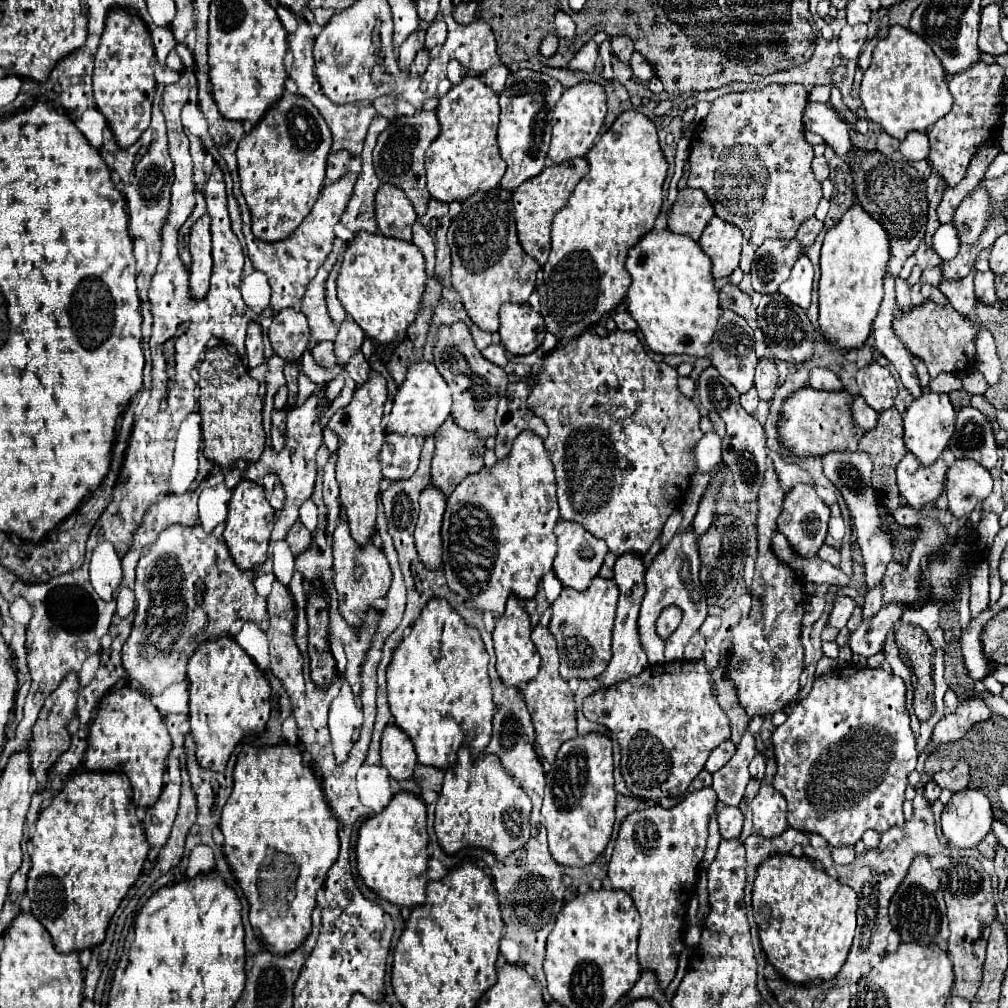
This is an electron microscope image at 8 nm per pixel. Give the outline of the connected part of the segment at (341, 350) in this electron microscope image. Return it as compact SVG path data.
M349 318L345 322L341 322L339 334L335 338L335 354L337 354L339 366L347 364L347 360L353 356L353 352L361 348L363 338L365 338L365 334L363 334L363 330L359 330L359 326L355 326L355 322L351 322Z

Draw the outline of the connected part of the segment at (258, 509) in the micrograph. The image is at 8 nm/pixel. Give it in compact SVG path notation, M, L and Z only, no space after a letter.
M241 480L235 486L233 496L229 500L229 516L227 516L227 522L225 522L227 526L223 532L223 538L231 552L231 558L235 560L235 564L241 570L251 570L265 562L273 522L275 522L275 510L267 502L263 486L259 486L257 482L251 482L251 480Z

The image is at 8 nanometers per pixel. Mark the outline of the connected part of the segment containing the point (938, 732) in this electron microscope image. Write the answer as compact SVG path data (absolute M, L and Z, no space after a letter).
M973 698L971 702L961 702L957 712L943 716L933 730L929 748L945 744L945 742L955 742L967 734L967 730L981 720L987 720L991 716L991 708L983 698Z

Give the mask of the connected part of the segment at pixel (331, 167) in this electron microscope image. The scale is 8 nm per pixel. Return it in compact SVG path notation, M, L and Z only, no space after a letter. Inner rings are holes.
M347 150L331 152L331 154L327 156L327 180L331 180L331 182L339 180L339 178L347 172L349 158L351 158L351 154L349 154Z

